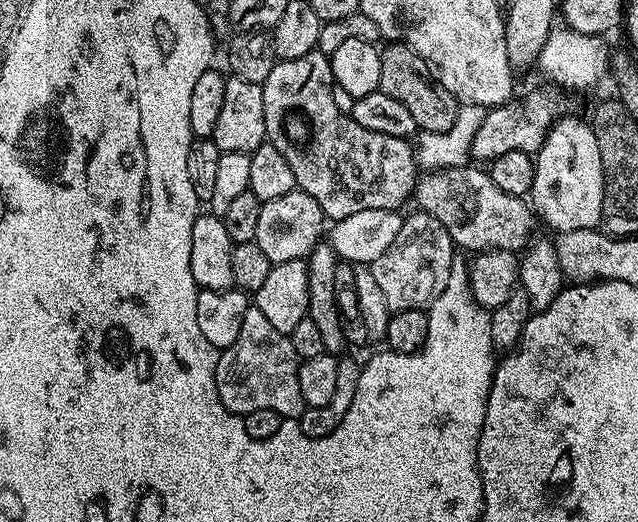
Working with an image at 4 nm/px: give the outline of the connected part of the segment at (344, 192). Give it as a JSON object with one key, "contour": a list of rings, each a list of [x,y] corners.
{"contour":[[[316,51],[301,55],[301,59],[276,60],[273,71],[269,71],[269,79],[265,79],[262,86],[267,141],[277,147],[281,155],[285,155],[295,176],[296,186],[321,203],[324,218],[336,222],[356,211],[398,210],[399,204],[409,197],[417,180],[417,153],[412,142],[406,137],[369,131],[350,115],[337,111],[337,103],[333,103],[331,59],[328,54]]]}

